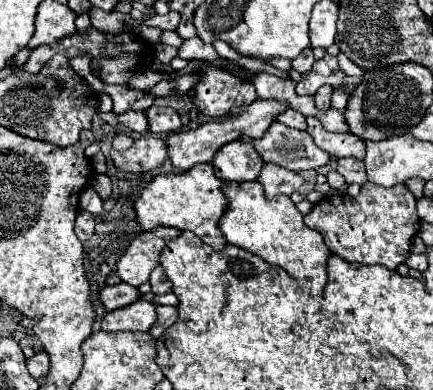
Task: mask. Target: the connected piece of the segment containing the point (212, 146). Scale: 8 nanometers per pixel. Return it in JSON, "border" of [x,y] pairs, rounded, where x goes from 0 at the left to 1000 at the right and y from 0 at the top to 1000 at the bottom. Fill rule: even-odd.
{"border":[[[587,256],[573,272],[554,272],[545,282],[531,282],[527,303],[513,313],[476,313],[467,323],[457,323],[453,333],[434,333],[434,338],[402,338],[393,344],[388,359],[388,405],[393,415],[416,431],[416,436],[439,436],[448,421],[462,415],[490,415],[494,395],[527,364],[550,359],[559,344],[582,349],[582,354],[600,354],[600,344],[610,344],[610,333],[619,333],[619,323],[633,313],[633,297],[656,287],[665,272],[647,267],[647,262],[628,262],[628,256]]]}

